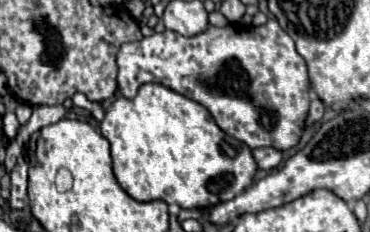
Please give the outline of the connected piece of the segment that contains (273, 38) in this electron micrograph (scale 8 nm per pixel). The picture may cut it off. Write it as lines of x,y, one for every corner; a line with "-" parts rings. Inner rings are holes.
268,20
264,26
228,24
224,28
208,26
196,36
182,36
172,30
152,34
138,42
126,42
118,50
118,90
124,98
134,98
142,84
162,84
208,108
216,124
230,136
244,142
248,148
272,146
290,150
300,142
306,128
310,104
310,78
304,58
296,52
294,40
280,28
278,20

